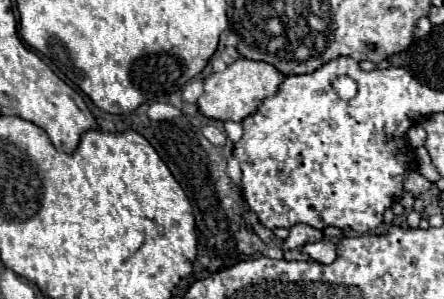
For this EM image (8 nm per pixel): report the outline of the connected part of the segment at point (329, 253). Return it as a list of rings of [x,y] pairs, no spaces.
[[[324,238],[320,242],[308,242],[308,244],[304,244],[302,252],[306,256],[310,256],[314,262],[320,262],[320,264],[332,264],[338,258],[338,248],[328,238]]]

